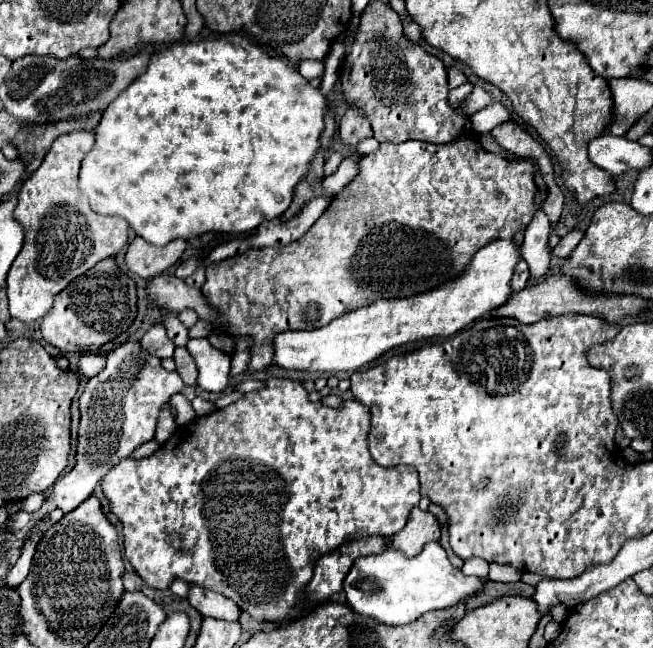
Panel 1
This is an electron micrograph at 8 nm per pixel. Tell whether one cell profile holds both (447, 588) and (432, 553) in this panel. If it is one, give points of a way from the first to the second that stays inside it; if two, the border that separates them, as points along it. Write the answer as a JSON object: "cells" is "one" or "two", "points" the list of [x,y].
{"cells":"one","points":[[434,570]]}

